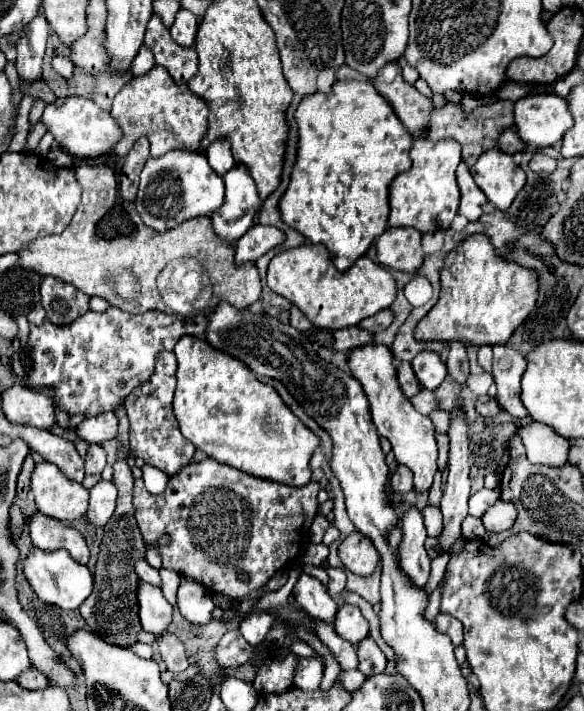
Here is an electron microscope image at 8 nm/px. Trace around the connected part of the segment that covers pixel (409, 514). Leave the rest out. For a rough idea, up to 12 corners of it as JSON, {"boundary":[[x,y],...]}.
{"boundary":[[416,505],[402,513],[400,567],[416,585],[430,579],[426,529]]}

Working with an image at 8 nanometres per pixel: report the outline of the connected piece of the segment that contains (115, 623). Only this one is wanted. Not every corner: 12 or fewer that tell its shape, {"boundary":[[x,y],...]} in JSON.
{"boundary":[[118,415],[118,505],[104,527],[86,625],[130,649],[142,631],[136,563],[146,545],[132,509],[129,419]]}

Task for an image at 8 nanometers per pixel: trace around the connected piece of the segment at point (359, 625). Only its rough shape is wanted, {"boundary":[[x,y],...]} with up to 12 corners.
{"boundary":[[340,605],[334,631],[350,643],[368,637],[356,605]]}

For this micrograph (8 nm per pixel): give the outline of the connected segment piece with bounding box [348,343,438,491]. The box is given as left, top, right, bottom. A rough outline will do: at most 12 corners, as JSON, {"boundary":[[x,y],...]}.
{"boundary":[[392,349],[350,353],[372,421],[428,491],[436,429],[402,395]]}

